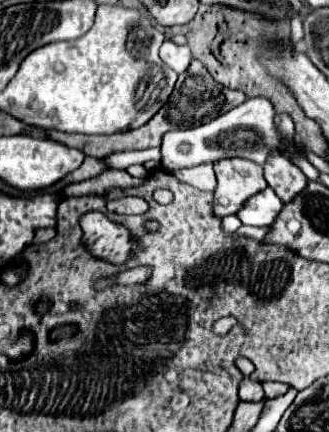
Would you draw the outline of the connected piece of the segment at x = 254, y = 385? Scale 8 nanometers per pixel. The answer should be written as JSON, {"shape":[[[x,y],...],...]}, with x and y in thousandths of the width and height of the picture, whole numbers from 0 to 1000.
{"shape":[[[745,873],[745,882],[726,891],[726,924],[733,928],[793,928],[799,914],[799,896],[781,882],[763,882],[757,873]]]}

